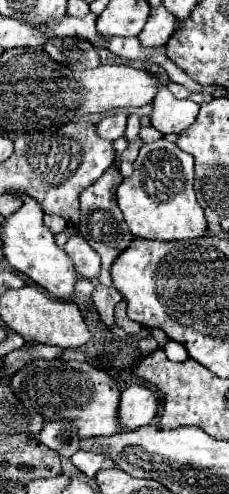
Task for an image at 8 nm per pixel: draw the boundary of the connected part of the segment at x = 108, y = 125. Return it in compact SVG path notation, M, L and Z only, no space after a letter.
M111 113L105 115L99 123L97 123L97 135L109 141L115 141L119 137L123 137L125 133L125 125L127 125L127 115L125 113Z

